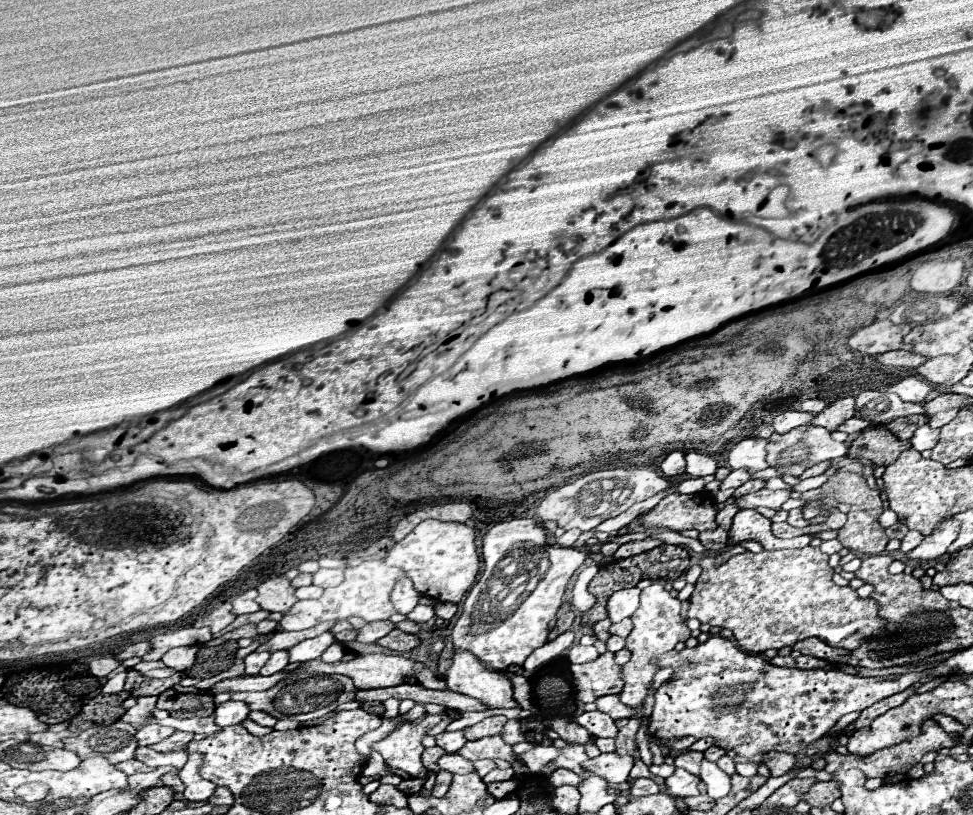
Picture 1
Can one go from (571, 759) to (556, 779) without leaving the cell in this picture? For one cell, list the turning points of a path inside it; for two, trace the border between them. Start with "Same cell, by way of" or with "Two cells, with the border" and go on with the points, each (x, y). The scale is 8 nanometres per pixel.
Two cells, with the border (556, 769), (566, 768), (567, 770), (573, 771), (580, 778), (580, 781)

